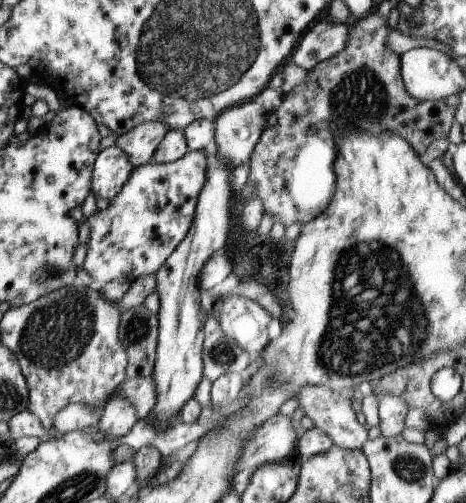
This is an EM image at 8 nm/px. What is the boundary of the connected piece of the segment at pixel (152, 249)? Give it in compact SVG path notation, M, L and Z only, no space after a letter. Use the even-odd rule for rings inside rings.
M208 149L188 152L180 160L166 164L150 162L133 169L124 188L109 200L106 210L94 212L88 218L90 234L82 268L95 281L95 285L105 285L118 280L136 281L146 275L155 275L162 268L170 254L190 230L196 214L198 195L206 182L206 158Z

